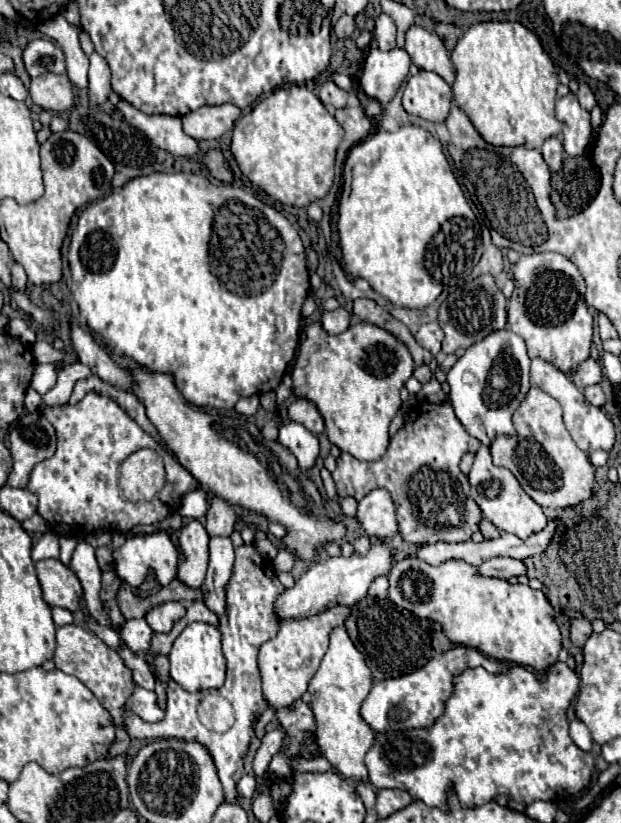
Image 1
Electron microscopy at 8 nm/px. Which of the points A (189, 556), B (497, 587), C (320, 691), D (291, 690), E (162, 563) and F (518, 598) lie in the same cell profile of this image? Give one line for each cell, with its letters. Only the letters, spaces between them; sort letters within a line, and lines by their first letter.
A
B F
C
D
E

